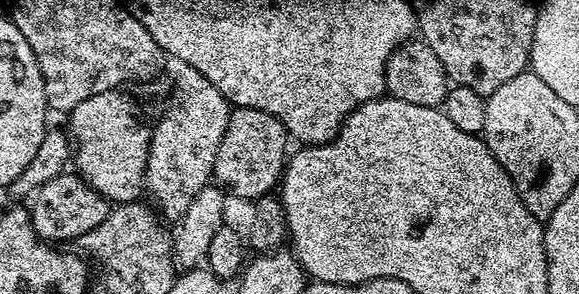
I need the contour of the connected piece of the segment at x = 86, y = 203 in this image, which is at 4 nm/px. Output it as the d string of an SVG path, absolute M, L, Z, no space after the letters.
M62 173L47 181L32 196L31 218L37 236L54 245L64 244L64 239L76 241L83 233L91 233L107 217L111 209L108 199L104 199L80 174Z

